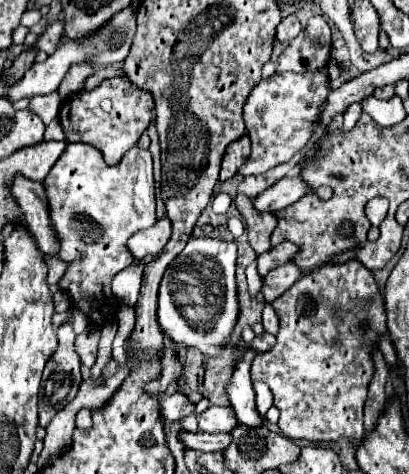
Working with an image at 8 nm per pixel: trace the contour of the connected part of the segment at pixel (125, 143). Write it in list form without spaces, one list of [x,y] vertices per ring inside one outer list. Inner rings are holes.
[[[114,77],[102,81],[102,85],[94,91],[80,91],[68,97],[60,107],[58,121],[62,123],[68,141],[94,145],[98,151],[102,151],[108,165],[116,165],[150,125],[152,109],[154,99],[148,91],[134,87],[126,77]]]

